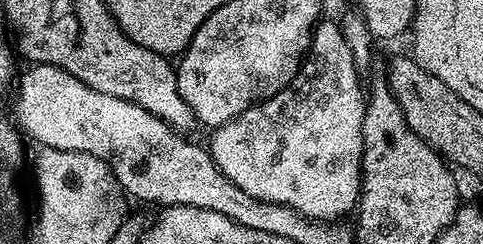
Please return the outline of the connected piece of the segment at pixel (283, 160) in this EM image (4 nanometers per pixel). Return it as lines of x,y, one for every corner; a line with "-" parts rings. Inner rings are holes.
324,19
316,24
314,32
311,33
311,46
305,57
305,71
292,78
291,83
286,84
275,96
270,96
267,100
260,100
259,103
244,110
241,115
228,122
228,124
218,125
212,131
215,133
211,136
209,151
213,162
221,170
221,174
225,174
225,178
229,178
229,182
233,182
241,190
245,190
245,194
249,194
261,202
273,202
281,206
289,206
310,220
339,222
344,219
343,215
347,211
350,213
359,203
361,181
363,179
363,135
361,134
361,126
363,125
365,92
364,89
363,92
359,89
361,72
360,69
355,67
353,53
349,50
349,42
345,42
345,34
342,27
336,21
334,24
333,21
326,20

